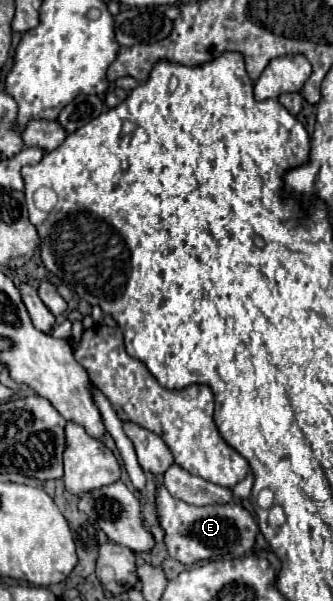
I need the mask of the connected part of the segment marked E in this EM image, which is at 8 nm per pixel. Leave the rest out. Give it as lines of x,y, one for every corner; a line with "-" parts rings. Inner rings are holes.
165,485
157,487
155,503
157,503
159,525
165,531
167,553
185,565
193,565
195,561
203,561
209,557
231,557
231,555
239,557
245,551
249,551
255,543
259,527
253,515
239,503
229,501
219,505
197,507
171,497

